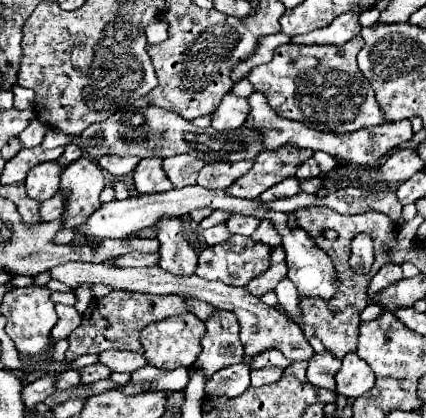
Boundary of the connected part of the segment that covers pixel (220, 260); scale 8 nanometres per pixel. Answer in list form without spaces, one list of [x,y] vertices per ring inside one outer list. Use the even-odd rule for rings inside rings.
[[[231,235],[225,243],[213,245],[213,247],[205,247],[199,253],[199,261],[197,261],[197,271],[195,275],[199,275],[201,279],[207,281],[223,281],[227,285],[247,285],[249,279],[253,279],[255,275],[263,273],[269,267],[269,247],[263,247],[263,243],[255,243],[251,237],[243,237],[243,235]]]

